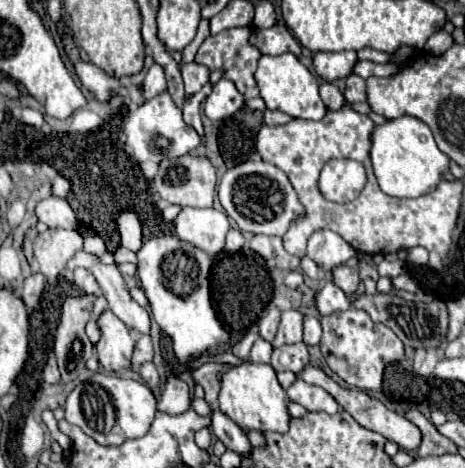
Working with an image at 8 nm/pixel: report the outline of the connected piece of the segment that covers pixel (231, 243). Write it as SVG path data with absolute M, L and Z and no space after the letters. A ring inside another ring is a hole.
M230 230L230 232L228 232L228 236L226 236L226 248L228 248L230 252L240 250L244 244L246 244L246 242L244 242L244 236L240 234L240 230Z

